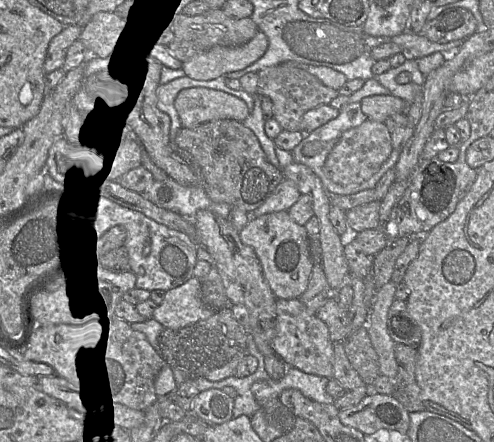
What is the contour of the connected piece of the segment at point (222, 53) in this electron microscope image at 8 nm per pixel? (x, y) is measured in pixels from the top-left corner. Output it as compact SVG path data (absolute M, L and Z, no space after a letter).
M258 30L254 38L244 45L215 46L198 53L183 63L182 70L195 80L213 80L250 66L265 54L267 48L268 38Z

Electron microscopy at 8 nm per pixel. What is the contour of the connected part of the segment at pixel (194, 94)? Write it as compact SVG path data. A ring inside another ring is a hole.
M205 87L181 90L174 106L182 127L189 129L215 120L229 119L243 122L250 114L242 99Z

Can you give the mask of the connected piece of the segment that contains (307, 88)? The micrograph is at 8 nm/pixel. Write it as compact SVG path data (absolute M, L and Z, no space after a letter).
M288 61L258 72L257 94L272 100L273 117L283 130L300 131L300 121L307 111L320 105L329 105L339 95L338 90L325 86L317 77L301 68L302 64Z

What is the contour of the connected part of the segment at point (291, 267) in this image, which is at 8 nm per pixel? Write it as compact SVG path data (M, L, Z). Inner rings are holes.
M287 211L250 218L239 232L241 242L255 252L263 276L277 299L299 299L307 289L314 265L309 249L309 236L304 226L294 222Z

